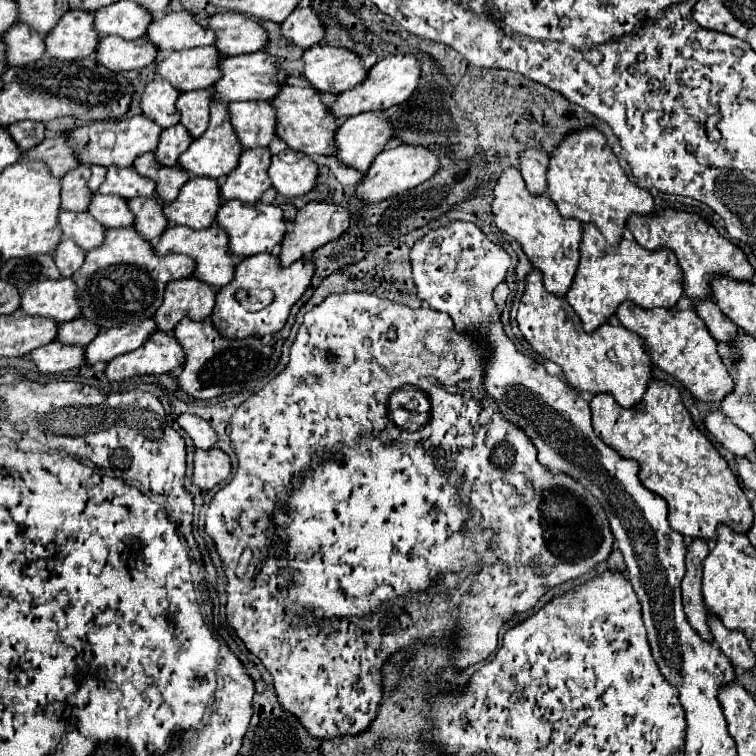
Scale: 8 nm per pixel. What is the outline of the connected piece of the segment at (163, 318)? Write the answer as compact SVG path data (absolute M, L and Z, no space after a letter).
M195 276L169 282L165 288L163 304L155 314L157 328L161 332L171 332L185 316L191 320L209 318L215 306L215 296L217 290L197 280Z

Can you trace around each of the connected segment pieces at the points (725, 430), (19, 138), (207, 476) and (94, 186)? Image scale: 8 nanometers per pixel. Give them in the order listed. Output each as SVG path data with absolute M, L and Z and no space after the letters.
M709 412L707 416L707 430L721 442L729 452L733 452L737 458L751 458L755 456L755 442L753 438L737 428L723 412Z
M17 122L7 126L9 134L17 142L21 152L27 152L45 140L45 124L41 122Z
M217 446L209 450L195 450L193 456L193 484L211 490L213 486L221 484L231 472L231 462L225 452L221 452Z
M93 166L93 174L91 174L91 178L89 178L89 188L97 192L99 186L103 184L103 180L105 180L105 174L107 174L107 168L103 168L103 166Z

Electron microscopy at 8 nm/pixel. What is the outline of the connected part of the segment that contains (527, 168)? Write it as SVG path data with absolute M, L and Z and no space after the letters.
M527 148L521 154L521 176L527 184L527 190L535 196L543 194L547 190L547 168L549 168L549 156L537 148Z

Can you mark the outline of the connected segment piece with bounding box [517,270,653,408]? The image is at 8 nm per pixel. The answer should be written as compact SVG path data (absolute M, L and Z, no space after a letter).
M533 270L525 280L525 294L519 304L517 322L531 348L539 356L559 364L565 380L577 392L589 392L591 396L611 394L623 408L633 408L643 400L653 368L645 340L623 326L611 324L603 324L597 332L587 334L567 300L553 296L543 288L541 272L537 270Z

